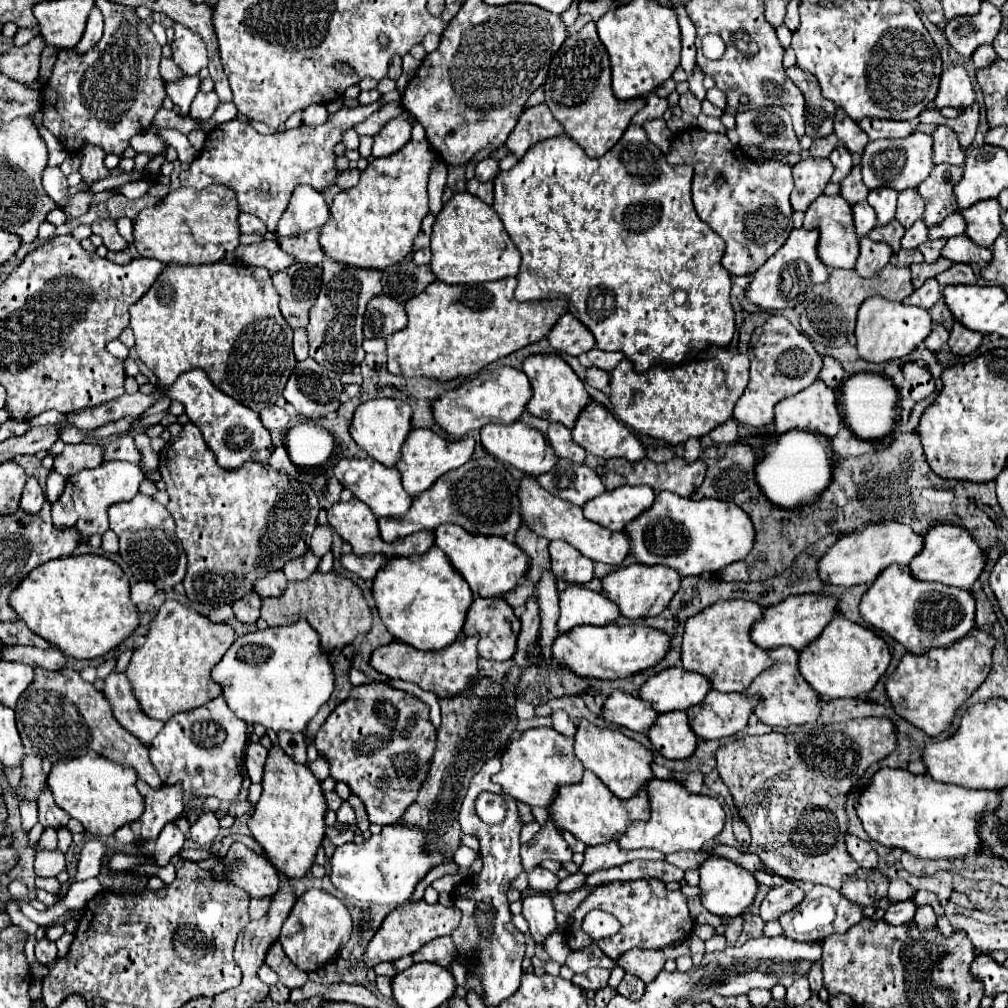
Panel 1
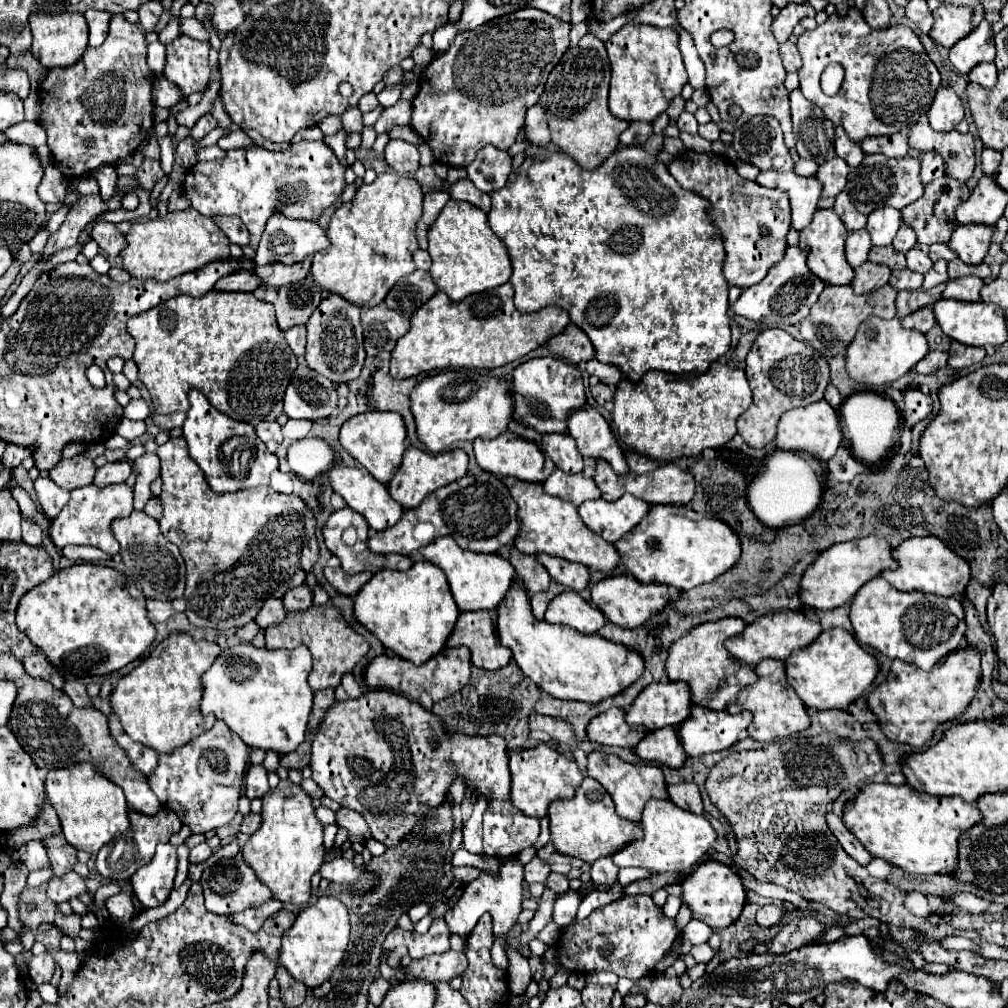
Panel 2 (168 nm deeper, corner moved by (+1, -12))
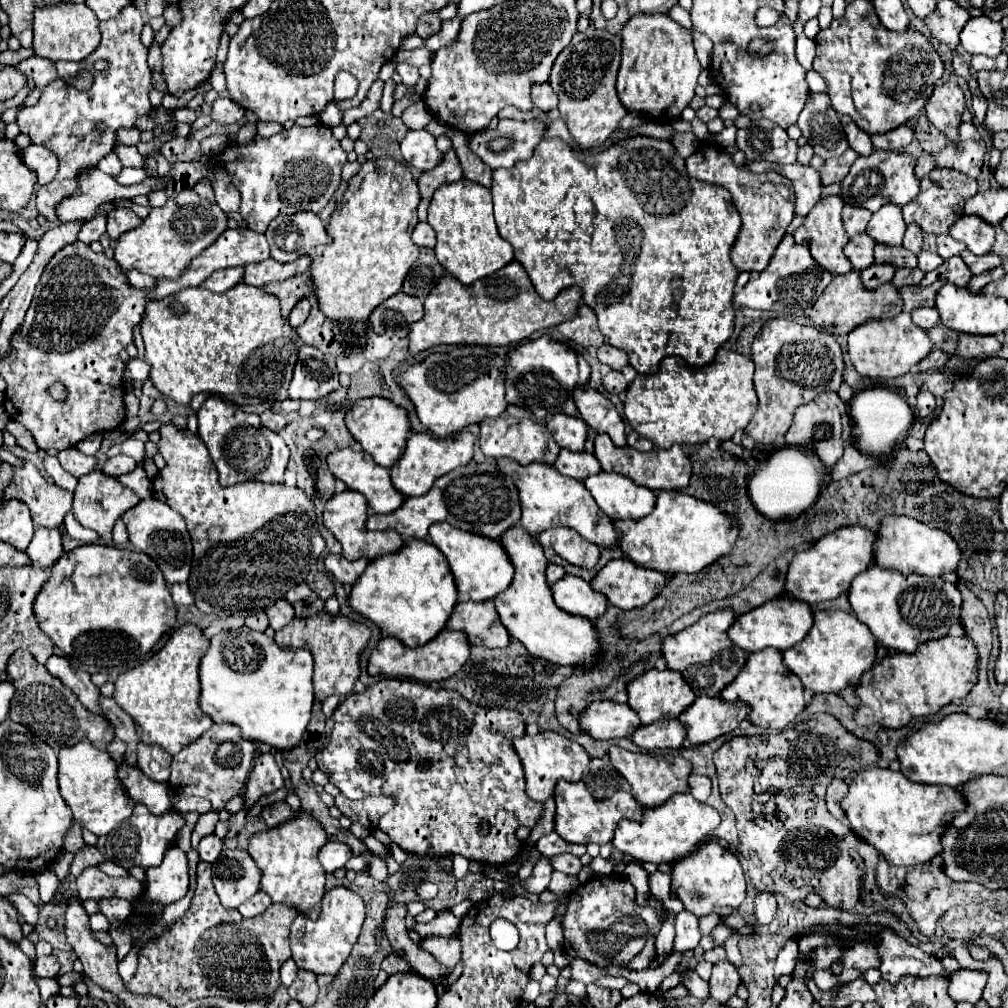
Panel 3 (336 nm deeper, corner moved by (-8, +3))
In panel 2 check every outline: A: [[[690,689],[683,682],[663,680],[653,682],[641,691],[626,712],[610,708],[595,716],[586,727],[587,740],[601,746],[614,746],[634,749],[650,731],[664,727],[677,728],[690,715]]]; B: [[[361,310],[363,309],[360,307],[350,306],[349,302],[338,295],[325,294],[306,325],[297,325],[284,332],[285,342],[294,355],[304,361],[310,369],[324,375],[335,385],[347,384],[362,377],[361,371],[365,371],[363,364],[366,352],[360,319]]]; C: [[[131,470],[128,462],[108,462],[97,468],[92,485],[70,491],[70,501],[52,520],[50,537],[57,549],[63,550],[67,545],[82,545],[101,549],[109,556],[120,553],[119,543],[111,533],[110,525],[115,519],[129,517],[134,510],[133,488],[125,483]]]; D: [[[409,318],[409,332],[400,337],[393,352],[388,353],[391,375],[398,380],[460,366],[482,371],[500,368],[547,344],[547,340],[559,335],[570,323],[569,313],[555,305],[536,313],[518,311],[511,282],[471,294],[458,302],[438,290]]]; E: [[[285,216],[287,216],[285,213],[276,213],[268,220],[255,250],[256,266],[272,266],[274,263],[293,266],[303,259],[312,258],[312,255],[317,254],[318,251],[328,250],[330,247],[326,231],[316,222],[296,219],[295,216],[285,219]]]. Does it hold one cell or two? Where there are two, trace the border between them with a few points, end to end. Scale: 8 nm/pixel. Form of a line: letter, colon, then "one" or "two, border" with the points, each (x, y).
A: two, border (625, 712), (624, 720), (626, 722), (634, 726), (642, 726), (647, 732)
B: two, border (306, 325), (304, 355), (302, 359)
C: two, border (124, 483), (118, 482), (107, 486), (93, 484)
D: one
E: one

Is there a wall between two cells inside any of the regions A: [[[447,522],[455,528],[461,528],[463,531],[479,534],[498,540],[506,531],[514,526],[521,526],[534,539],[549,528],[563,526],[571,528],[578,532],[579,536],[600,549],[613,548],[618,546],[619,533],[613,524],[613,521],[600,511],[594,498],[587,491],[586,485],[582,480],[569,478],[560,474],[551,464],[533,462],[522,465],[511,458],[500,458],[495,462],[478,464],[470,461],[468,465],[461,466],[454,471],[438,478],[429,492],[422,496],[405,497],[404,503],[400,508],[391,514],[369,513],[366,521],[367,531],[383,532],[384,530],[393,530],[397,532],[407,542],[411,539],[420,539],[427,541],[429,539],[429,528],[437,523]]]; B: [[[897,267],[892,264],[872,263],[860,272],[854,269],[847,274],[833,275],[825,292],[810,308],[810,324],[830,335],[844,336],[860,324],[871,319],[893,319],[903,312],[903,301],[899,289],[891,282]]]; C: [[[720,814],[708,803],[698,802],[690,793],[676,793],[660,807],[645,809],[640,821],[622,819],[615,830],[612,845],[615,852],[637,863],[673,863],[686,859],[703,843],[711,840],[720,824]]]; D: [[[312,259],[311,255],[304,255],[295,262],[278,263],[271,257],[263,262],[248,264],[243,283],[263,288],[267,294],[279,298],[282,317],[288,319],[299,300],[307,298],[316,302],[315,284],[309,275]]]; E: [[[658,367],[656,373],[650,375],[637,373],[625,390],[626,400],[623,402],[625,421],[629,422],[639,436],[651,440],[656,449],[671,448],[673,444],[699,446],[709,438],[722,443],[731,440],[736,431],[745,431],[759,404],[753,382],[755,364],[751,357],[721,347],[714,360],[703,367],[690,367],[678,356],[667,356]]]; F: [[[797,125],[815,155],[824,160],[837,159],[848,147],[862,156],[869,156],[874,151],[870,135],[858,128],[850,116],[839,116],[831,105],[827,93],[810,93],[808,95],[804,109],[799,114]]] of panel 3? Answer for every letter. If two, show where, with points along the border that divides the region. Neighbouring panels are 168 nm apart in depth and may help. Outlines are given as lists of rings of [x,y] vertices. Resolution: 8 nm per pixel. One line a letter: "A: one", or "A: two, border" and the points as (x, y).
A: two, border (495, 461), (497, 469), (507, 474), (517, 488), (520, 507), (519, 524)
B: two, border (860, 272), (861, 282), (870, 289), (878, 287), (888, 280), (890, 281)
C: one
D: two, border (308, 271), (303, 271), (278, 281), (269, 281), (263, 287)
E: one
F: two, border (840, 116), (841, 128), (849, 146)

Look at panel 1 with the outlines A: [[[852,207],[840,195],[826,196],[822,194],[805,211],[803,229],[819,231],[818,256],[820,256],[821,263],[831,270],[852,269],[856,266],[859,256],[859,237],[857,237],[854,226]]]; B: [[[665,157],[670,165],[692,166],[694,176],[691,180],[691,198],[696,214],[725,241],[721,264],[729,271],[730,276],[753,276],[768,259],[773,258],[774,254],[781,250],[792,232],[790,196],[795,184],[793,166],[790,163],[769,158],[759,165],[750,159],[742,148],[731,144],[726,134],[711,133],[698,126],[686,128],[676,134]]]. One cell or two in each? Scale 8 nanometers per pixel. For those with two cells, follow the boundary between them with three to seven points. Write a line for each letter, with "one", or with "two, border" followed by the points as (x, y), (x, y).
A: one
B: one

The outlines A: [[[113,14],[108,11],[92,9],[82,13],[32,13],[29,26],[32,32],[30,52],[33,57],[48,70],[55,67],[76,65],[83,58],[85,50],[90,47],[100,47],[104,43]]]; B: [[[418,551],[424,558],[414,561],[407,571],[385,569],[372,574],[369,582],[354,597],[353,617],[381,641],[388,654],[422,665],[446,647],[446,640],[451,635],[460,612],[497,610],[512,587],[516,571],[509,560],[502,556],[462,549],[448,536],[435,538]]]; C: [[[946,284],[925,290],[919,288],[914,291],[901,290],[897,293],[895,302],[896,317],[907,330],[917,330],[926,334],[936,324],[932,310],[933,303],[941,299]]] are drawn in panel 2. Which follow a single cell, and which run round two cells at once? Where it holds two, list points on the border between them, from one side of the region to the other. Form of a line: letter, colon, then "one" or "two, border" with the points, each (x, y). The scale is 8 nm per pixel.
A: two, border (84, 14), (87, 30), (88, 45)
B: two, border (424, 558), (441, 569), (448, 582), (453, 602), (460, 611)
C: two, border (931, 307), (925, 306), (922, 309), (915, 310), (910, 314), (906, 314), (900, 320)

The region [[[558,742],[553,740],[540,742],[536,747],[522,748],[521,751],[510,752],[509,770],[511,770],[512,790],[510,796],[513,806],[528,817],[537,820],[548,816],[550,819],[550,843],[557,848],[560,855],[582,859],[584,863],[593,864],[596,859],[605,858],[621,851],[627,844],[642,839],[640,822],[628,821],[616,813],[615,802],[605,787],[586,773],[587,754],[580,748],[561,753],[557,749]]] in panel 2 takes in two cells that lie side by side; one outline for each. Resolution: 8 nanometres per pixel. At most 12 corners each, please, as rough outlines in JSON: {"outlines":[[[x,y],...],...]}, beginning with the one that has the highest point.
{"outlines":[[[558,742],[510,752],[513,806],[537,820],[583,774]],[[584,776],[573,799],[549,804],[550,843],[593,864],[642,839],[605,787]]]}

